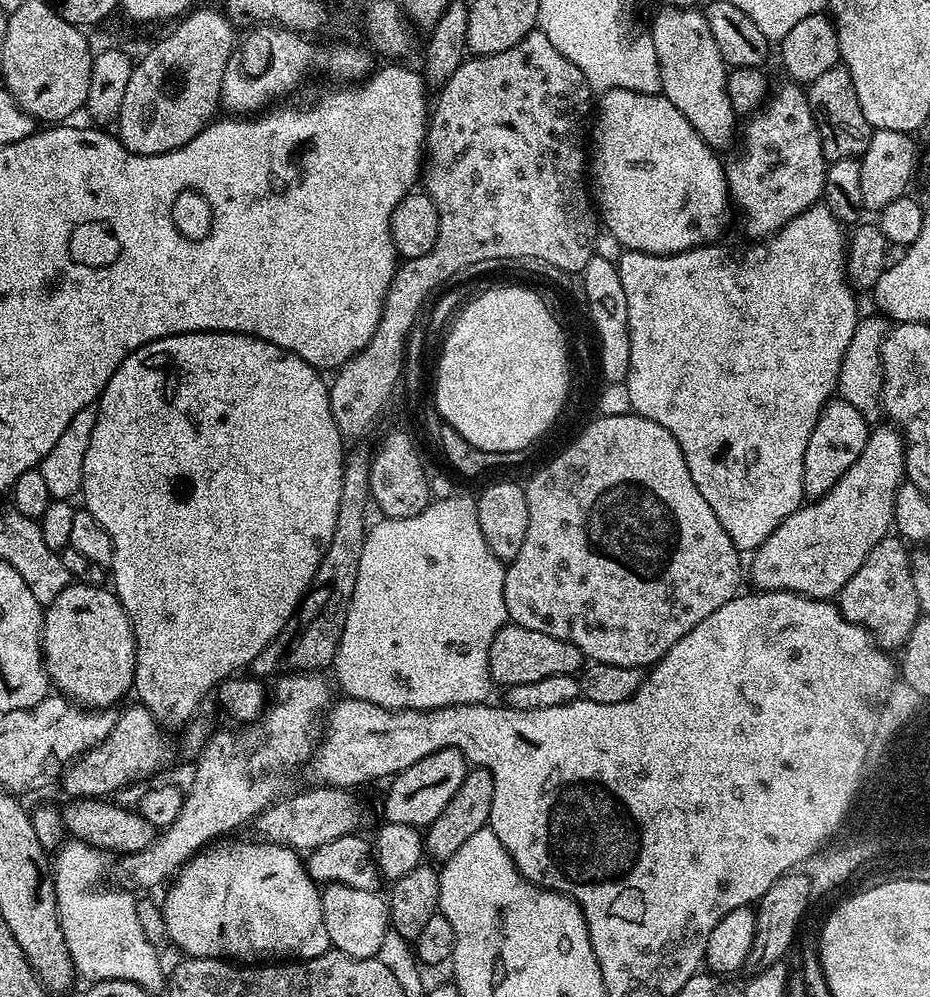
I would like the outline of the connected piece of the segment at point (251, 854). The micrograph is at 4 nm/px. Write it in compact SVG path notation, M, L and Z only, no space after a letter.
M236 840L233 844L217 843L215 846L205 847L196 853L178 875L171 881L168 893L164 896L164 924L168 927L168 936L173 945L185 957L197 956L211 960L227 960L229 962L268 962L273 958L283 958L288 962L307 962L318 958L323 952L329 951L326 922L322 922L322 902L320 901L321 889L315 880L308 876L305 861L290 848L283 848L280 844L269 844L252 840Z

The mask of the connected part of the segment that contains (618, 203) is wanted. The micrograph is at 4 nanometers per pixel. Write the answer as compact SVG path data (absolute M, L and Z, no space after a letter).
M621 88L603 93L595 105L594 123L590 128L590 188L606 232L617 239L621 249L659 256L717 243L728 224L730 197L724 177L725 165L716 156L719 155L701 138L698 130L682 118L664 95Z

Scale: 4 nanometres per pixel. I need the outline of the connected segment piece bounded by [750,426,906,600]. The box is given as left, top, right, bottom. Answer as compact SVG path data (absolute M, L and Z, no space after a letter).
M873 427L866 450L825 494L790 514L762 546L751 553L752 580L765 592L797 592L815 600L839 597L842 586L854 578L866 554L893 531L894 494L905 483L904 437L895 427Z

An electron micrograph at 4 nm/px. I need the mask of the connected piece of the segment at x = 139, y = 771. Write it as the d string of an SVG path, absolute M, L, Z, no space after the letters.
M135 707L126 709L124 713L121 711L114 730L110 730L108 737L96 748L85 752L64 769L62 785L64 784L65 794L70 796L68 798L108 798L112 796L111 792L116 792L119 788L134 783L136 779L144 780L147 776L154 775L159 768L167 766L168 759L172 756L172 748L168 745L167 738L164 737L165 729L153 718L149 708Z

